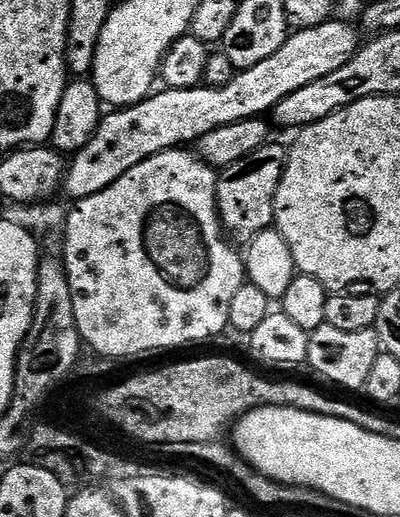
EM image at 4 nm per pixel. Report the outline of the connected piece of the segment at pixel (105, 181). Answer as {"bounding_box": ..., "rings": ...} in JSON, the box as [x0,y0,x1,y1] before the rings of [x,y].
{"bounding_box":[62,22,362,201],"rings":[[[336,22],[293,30],[274,57],[266,57],[266,61],[259,65],[239,72],[221,87],[201,85],[190,89],[160,89],[141,103],[109,110],[101,118],[94,137],[71,156],[62,184],[63,194],[75,201],[102,193],[102,189],[114,185],[122,173],[134,169],[134,165],[154,157],[159,151],[195,144],[206,133],[222,125],[267,116],[278,101],[294,93],[294,89],[318,81],[318,77],[330,77],[334,69],[342,69],[346,61],[353,59],[362,46],[361,32],[355,26]]]}

